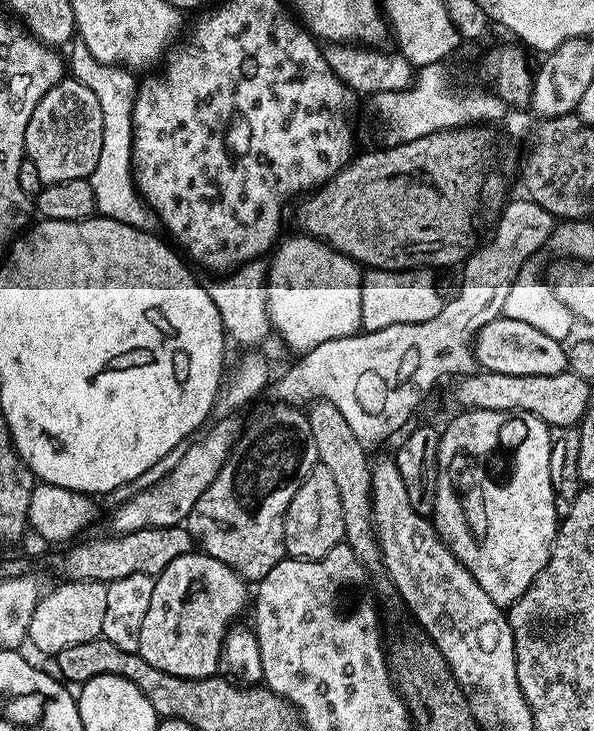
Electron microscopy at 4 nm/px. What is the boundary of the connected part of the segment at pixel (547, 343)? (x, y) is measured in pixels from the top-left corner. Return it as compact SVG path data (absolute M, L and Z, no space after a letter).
M503 315L482 326L474 341L476 363L483 371L494 374L562 374L568 371L568 349L561 341L534 330L530 322L518 322Z

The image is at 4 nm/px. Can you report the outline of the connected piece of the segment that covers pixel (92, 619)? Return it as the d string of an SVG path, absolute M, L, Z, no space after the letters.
M69 580L60 582L53 592L45 591L34 610L34 618L30 618L27 643L33 644L40 652L55 654L66 650L66 646L78 646L78 642L90 642L97 639L102 633L102 618L106 614L107 589L106 584L99 584L93 580Z

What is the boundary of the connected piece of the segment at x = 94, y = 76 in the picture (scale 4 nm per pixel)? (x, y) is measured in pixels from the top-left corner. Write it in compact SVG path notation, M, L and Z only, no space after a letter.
M76 46L72 60L70 56L70 76L87 86L98 98L98 106L102 106L102 154L98 154L98 166L94 166L90 177L96 212L144 232L152 232L158 224L156 213L144 203L132 180L132 115L138 80L132 77L135 75L129 69L98 62L98 58L83 46Z

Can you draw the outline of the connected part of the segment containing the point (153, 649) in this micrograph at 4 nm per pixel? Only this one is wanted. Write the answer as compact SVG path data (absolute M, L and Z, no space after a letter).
M199 550L174 558L155 581L140 631L141 658L150 666L184 680L217 675L222 642L229 627L247 604L249 607L249 585L230 566Z

